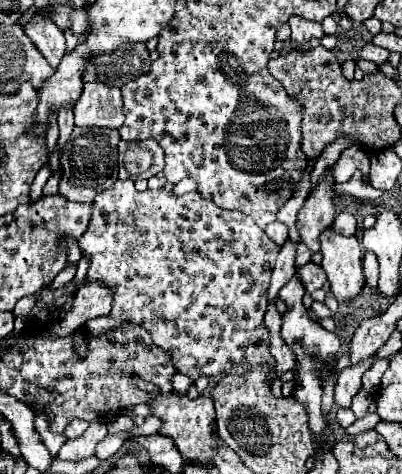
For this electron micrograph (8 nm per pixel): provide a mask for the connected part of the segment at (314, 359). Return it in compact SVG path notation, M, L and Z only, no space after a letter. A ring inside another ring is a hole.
M292 276L292 280L288 280L288 284L284 284L284 288L280 290L280 298L284 300L284 304L288 306L288 312L284 314L284 324L282 324L282 338L288 342L288 346L298 354L298 364L294 370L298 370L296 374L296 390L294 396L306 404L308 416L310 416L310 428L316 436L316 442L320 446L320 438L326 430L326 420L320 412L320 396L322 396L322 380L320 376L324 376L324 368L328 366L328 362L336 360L338 350L340 350L340 340L336 338L334 332L324 330L320 324L312 322L308 318L308 310L302 304L302 296L304 296L304 284L300 284L298 276Z

